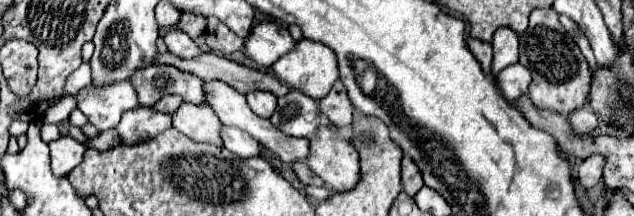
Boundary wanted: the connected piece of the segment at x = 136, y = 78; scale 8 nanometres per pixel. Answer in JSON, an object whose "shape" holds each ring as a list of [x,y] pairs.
{"shape":[[[153,64],[135,72],[129,82],[137,90],[141,106],[153,106],[157,104],[157,100],[161,100],[161,96],[167,94],[177,94],[191,104],[207,104],[203,80],[173,66]]]}

